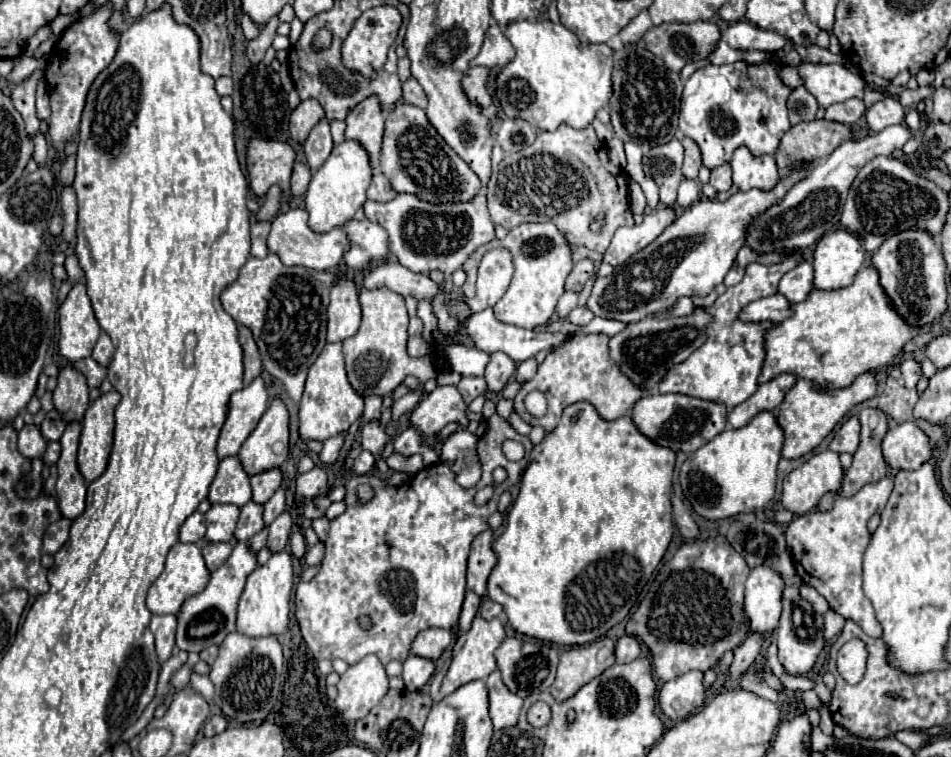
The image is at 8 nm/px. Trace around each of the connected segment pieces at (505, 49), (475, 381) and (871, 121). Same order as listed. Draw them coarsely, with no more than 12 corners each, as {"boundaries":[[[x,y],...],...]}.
{"boundaries":[[[491,22],[471,66],[503,68],[515,56],[501,26]],[[461,378],[457,390],[471,404],[487,392],[485,378]],[[885,98],[867,110],[871,132],[905,120],[897,100]]]}

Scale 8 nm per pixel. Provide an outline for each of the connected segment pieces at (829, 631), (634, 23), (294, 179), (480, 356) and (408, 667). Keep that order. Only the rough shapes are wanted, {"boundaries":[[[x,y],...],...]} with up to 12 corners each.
{"boundaries":[[[830,610],[824,615],[824,638],[830,642],[845,619]],[[643,10],[621,32],[621,40],[639,42],[653,28],[649,12]],[[303,162],[293,164],[291,194],[307,192],[311,168]],[[447,346],[447,360],[461,376],[483,376],[489,354]],[[409,656],[403,662],[407,690],[423,688],[433,676],[435,664]]]}

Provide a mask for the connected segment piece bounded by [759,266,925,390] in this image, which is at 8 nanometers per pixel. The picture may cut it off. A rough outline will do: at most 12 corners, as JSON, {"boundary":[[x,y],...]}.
{"boundary":[[873,266],[811,290],[765,330],[759,384],[847,388],[925,328],[887,304]]}

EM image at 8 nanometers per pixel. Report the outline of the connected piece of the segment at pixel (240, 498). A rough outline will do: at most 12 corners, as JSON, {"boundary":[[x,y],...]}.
{"boundary":[[237,456],[221,460],[209,486],[211,504],[243,508],[251,500],[249,476]]}

